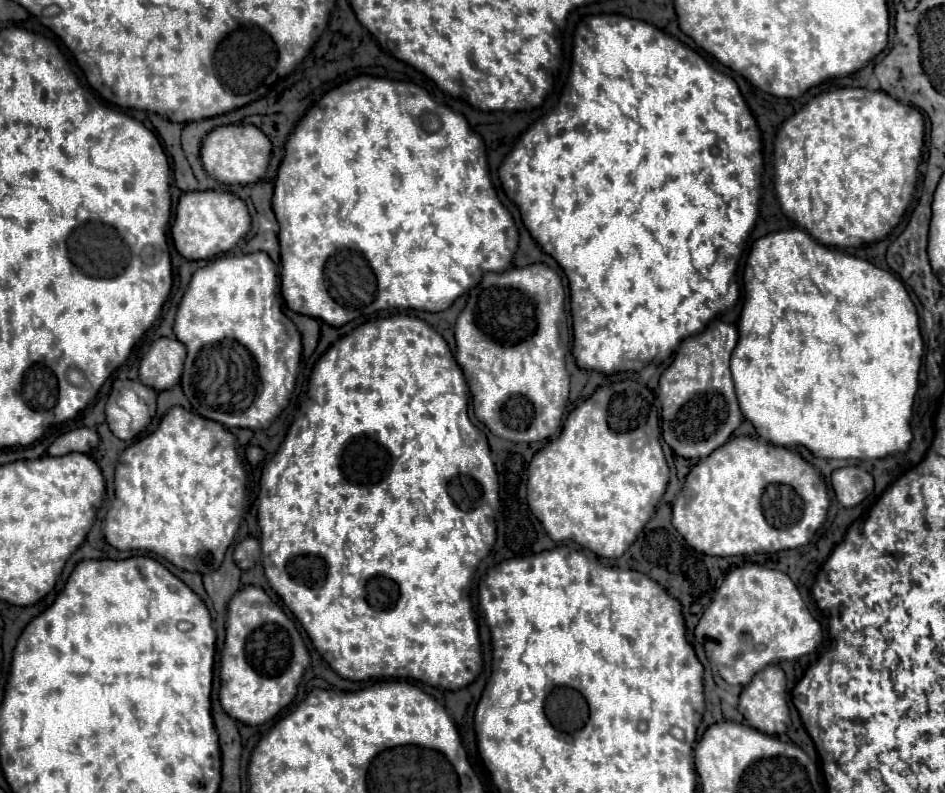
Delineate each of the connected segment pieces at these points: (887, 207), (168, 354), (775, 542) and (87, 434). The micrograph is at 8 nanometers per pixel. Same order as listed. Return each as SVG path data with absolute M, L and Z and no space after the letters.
M845 87L845 89L835 89L821 93L813 97L799 113L795 113L791 119L787 119L777 137L775 137L775 193L779 199L779 205L783 213L793 219L799 227L803 227L815 241L827 247L835 249L845 249L845 247L861 247L863 243L873 243L879 239L885 239L893 227L901 221L907 205L910 204L915 189L915 182L918 179L918 166L922 159L923 149L923 115L909 105L901 105L893 97L889 97L883 91L867 91L867 89L857 89L857 87Z
M175 337L157 339L139 365L139 379L153 391L167 391L179 383L183 371L183 345Z
M731 439L697 463L673 503L673 527L695 551L713 557L775 553L805 545L827 517L827 487L795 451L759 439Z
M75 429L69 431L65 435L61 435L51 447L49 447L49 455L67 455L67 453L85 453L89 455L95 447L99 445L99 433L97 429Z

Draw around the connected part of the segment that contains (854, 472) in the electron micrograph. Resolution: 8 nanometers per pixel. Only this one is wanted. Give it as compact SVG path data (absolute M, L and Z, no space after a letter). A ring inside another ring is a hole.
M843 467L833 471L831 485L843 507L855 507L873 493L873 477L861 467Z

